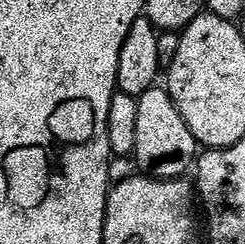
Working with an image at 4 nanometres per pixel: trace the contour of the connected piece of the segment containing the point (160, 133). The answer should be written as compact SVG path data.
M165 86L149 87L143 95L137 96L136 145L132 158L138 163L139 172L152 179L180 179L186 170L195 166L200 154L200 144L192 137L192 129L180 117L180 109L172 101Z

